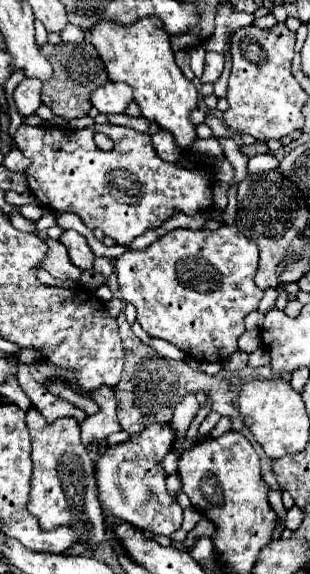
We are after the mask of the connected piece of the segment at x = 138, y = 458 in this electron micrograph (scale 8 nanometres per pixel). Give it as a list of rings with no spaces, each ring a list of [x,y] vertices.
[[[151,423],[143,433],[129,437],[129,441],[107,447],[95,461],[95,481],[99,503],[107,519],[127,521],[141,531],[171,537],[183,521],[183,509],[165,489],[163,459],[173,449],[175,433],[169,423]]]

